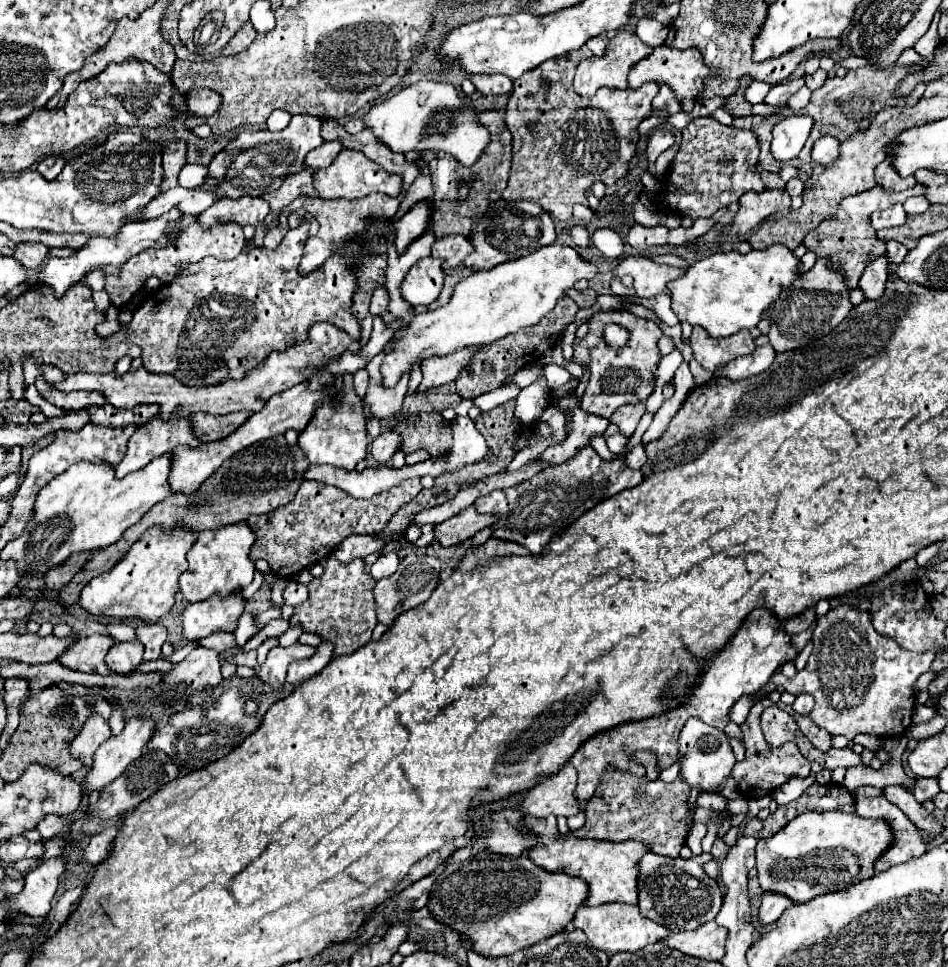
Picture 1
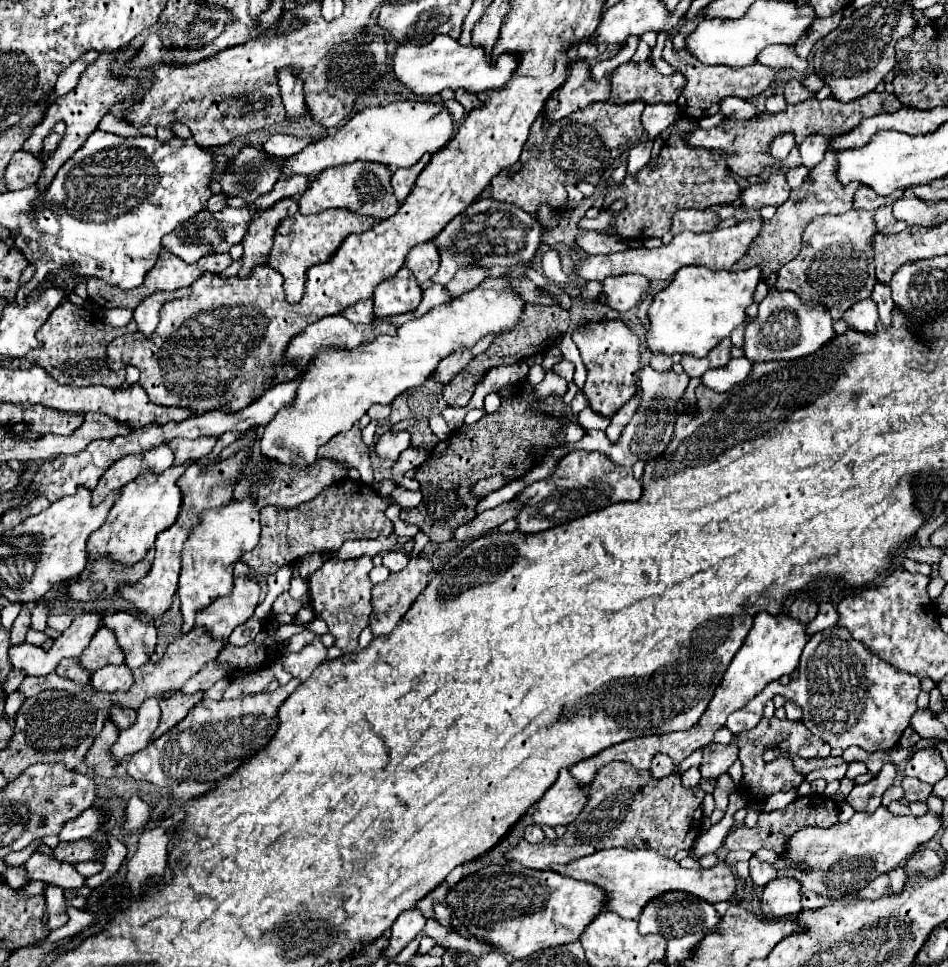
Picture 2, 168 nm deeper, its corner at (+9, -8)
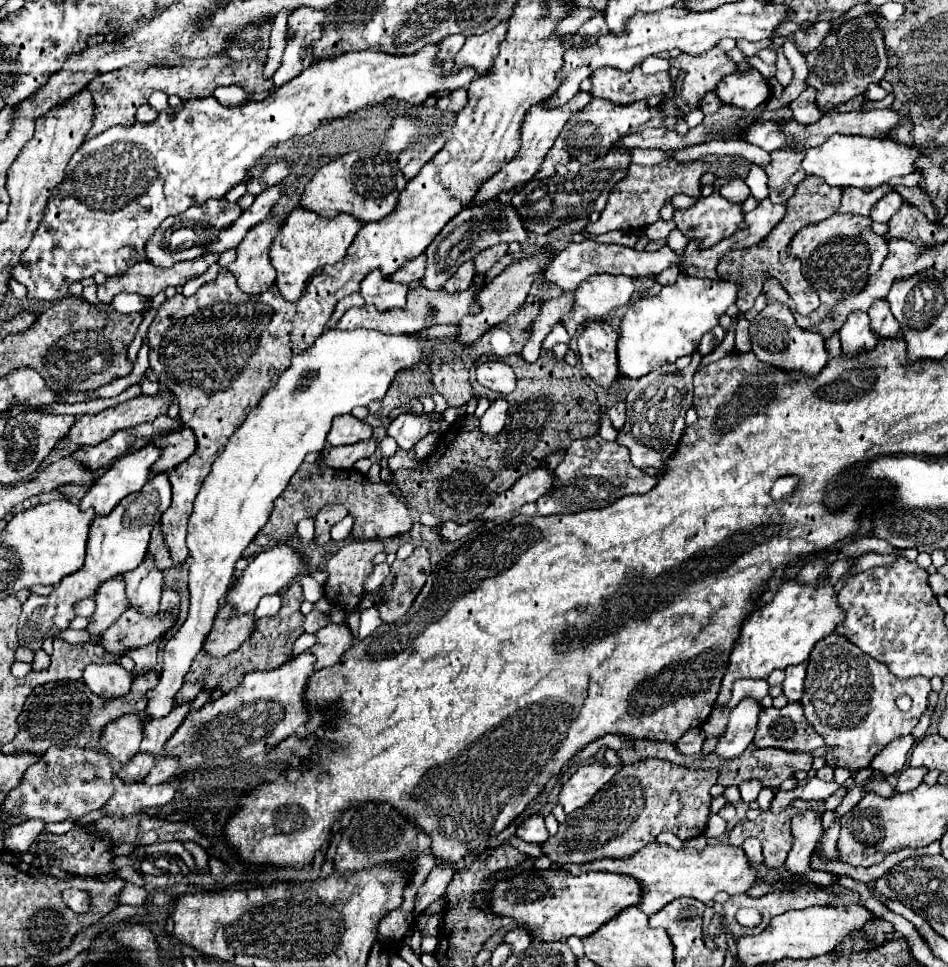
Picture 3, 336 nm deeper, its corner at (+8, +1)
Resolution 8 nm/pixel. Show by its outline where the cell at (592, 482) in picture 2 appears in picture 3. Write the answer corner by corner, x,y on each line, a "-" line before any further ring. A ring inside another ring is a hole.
599,434
573,440
563,462
567,462
567,478
557,478
555,484
559,486
551,488
551,492
537,500
541,516
605,508
627,494
645,494
657,484
655,476
649,476
631,464
625,446
617,442
605,442

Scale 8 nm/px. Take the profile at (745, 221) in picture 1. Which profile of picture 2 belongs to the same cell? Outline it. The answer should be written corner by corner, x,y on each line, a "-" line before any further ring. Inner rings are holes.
772,173
764,183
750,185
740,195
740,207
744,211
760,211
762,207
780,207
790,195
790,187
786,185
784,173

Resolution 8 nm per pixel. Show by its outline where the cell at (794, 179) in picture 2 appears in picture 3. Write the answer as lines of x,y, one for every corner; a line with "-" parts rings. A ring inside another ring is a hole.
829,136
817,148
805,150
803,170
807,174
823,178
829,186
855,186
855,188
877,188
889,178
905,176
915,172
913,164
919,156
919,148
907,148
903,144
895,144
893,140
877,140
869,136

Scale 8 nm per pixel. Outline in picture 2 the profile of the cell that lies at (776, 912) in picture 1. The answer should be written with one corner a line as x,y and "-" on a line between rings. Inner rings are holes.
776,879
764,887
760,909
766,919
792,919
802,911
800,885
790,879

